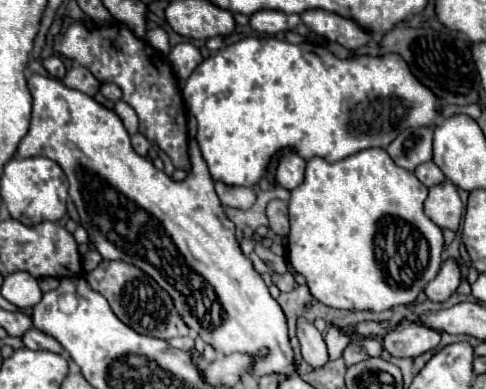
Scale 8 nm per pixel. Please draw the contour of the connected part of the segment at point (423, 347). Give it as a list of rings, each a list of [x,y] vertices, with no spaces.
[[[402,319],[394,331],[388,331],[384,337],[384,345],[394,357],[418,357],[440,343],[442,333],[430,331],[430,327],[422,323],[414,323],[414,319]]]

